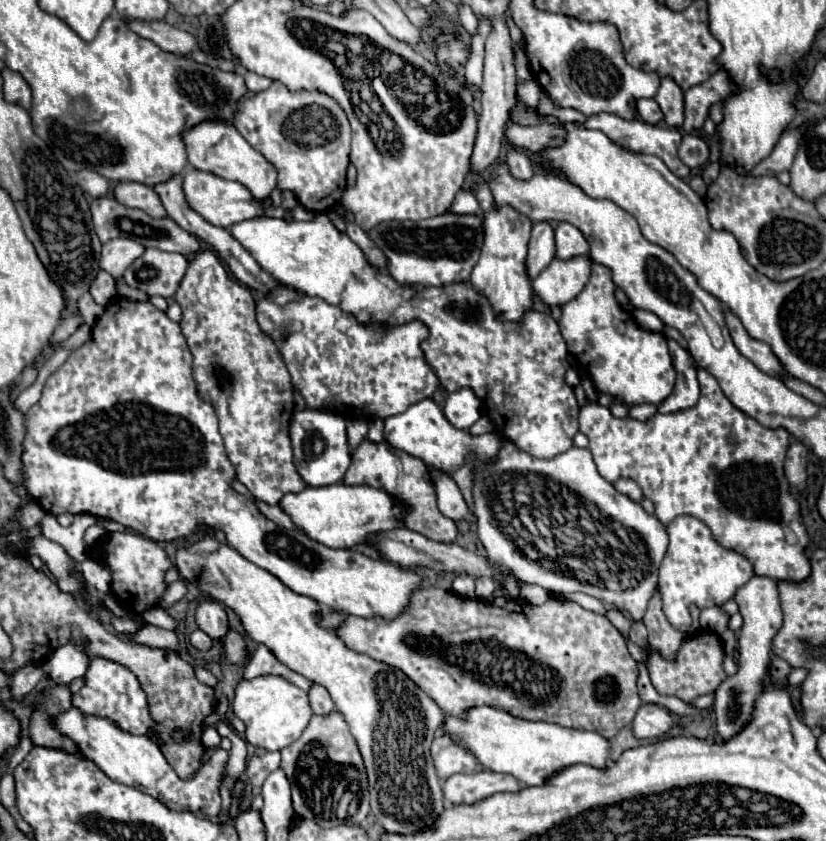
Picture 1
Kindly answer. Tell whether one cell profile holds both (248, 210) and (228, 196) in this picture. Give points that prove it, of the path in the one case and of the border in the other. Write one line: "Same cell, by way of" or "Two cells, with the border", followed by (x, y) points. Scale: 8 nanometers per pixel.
Same cell, by way of (225, 206)

